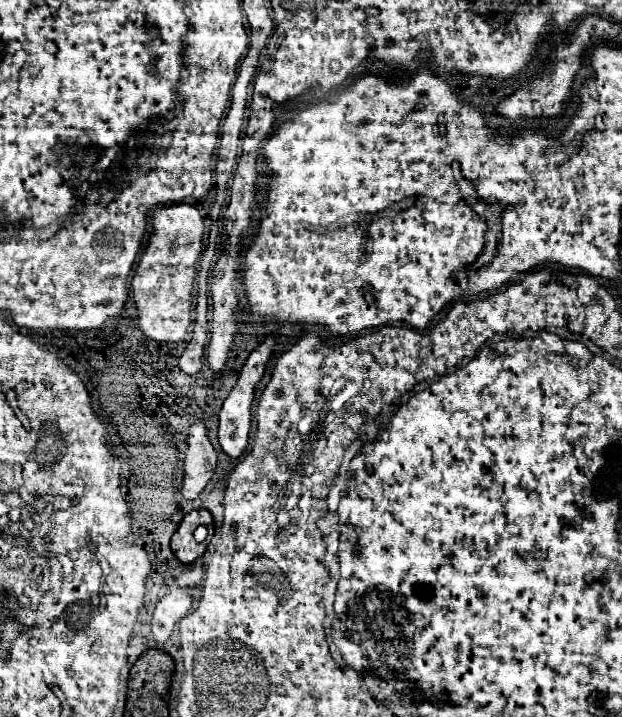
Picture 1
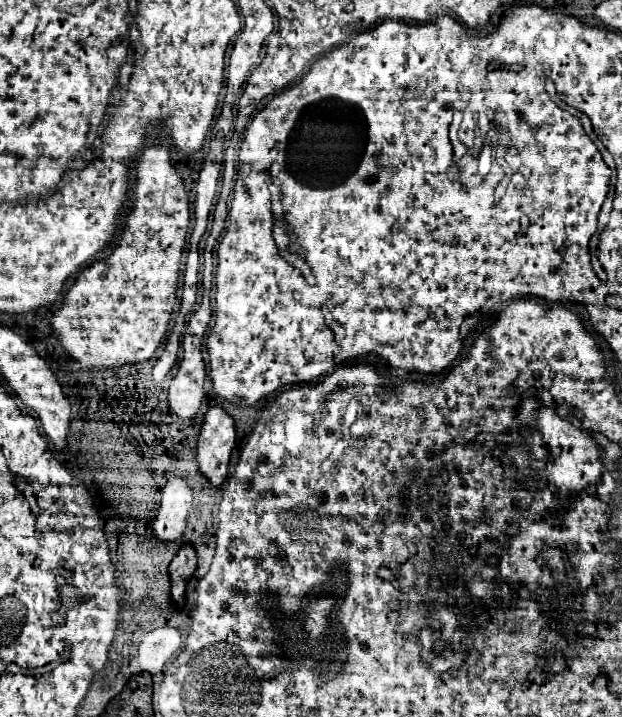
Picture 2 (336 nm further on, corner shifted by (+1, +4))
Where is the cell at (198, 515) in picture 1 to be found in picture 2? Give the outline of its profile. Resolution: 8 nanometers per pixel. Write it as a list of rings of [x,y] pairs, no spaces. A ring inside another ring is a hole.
[[[182,543],[180,551],[170,563],[170,581],[172,581],[172,601],[182,607],[184,605],[184,591],[188,579],[194,575],[198,567],[196,549],[190,543]]]

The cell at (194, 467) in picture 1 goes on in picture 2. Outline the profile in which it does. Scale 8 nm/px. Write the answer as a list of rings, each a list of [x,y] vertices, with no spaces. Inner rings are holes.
[[[180,475],[168,479],[166,487],[162,489],[162,501],[154,515],[152,529],[158,539],[174,541],[180,539],[186,529],[186,517],[194,501],[194,491],[188,481]]]

